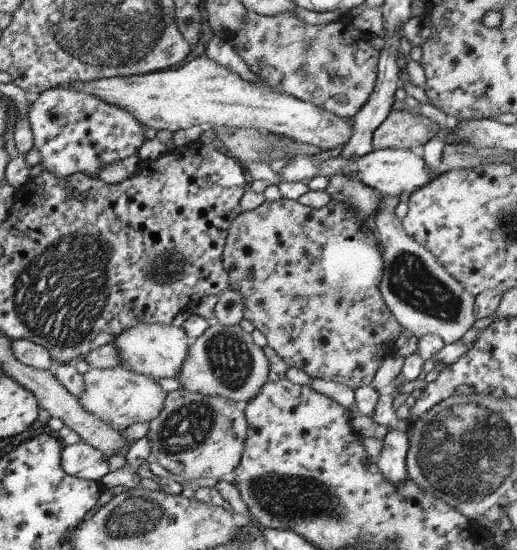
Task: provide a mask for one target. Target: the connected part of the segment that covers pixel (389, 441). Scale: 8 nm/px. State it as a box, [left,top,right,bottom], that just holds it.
[375,428,409,485]

